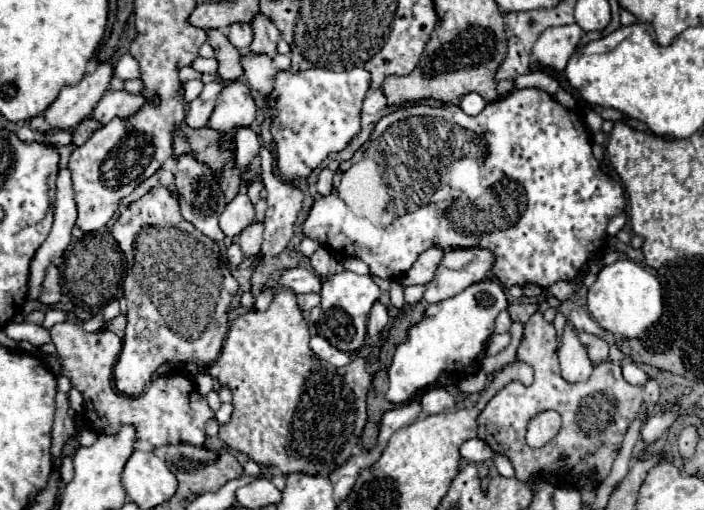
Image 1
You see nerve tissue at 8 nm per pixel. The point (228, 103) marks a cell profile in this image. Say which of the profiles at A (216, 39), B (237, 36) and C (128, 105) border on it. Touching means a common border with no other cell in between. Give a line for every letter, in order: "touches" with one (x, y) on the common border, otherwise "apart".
A: touches (235, 80)
B: apart
C: apart

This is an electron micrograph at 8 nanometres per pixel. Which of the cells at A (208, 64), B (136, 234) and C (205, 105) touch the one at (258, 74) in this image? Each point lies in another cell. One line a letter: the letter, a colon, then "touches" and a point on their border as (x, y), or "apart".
A: apart
B: apart
C: apart

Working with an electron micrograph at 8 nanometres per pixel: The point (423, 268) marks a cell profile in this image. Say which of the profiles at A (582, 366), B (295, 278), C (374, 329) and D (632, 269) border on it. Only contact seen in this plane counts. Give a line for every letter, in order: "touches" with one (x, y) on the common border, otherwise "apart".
A: apart
B: apart
C: apart
D: apart

